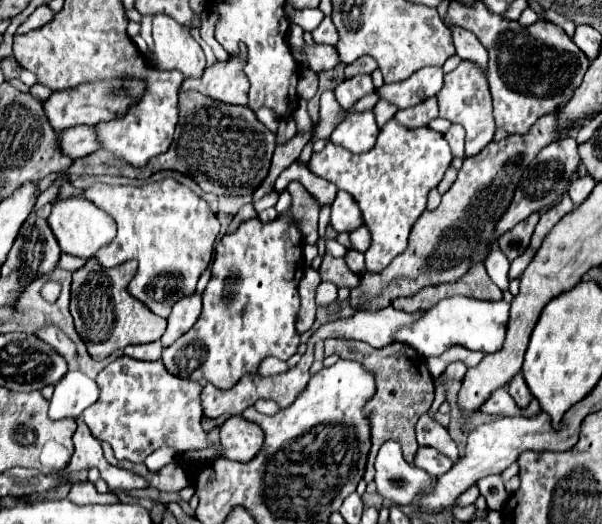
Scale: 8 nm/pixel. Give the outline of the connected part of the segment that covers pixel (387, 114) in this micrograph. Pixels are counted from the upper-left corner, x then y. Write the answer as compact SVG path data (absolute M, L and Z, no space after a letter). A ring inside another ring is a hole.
M380 99L376 105L374 105L374 115L376 115L376 123L378 123L378 127L384 127L392 117L394 117L394 113L398 111L398 107L394 107L392 103L386 103L384 99Z

